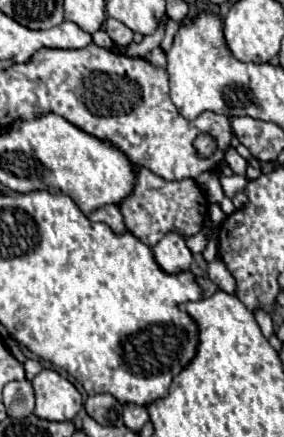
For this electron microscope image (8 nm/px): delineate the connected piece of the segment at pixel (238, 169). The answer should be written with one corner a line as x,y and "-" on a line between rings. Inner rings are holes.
230,147
228,151
226,151
226,163
228,163
228,167
234,171
234,173
246,173
246,159
242,159
238,153
236,153
236,149
234,147

